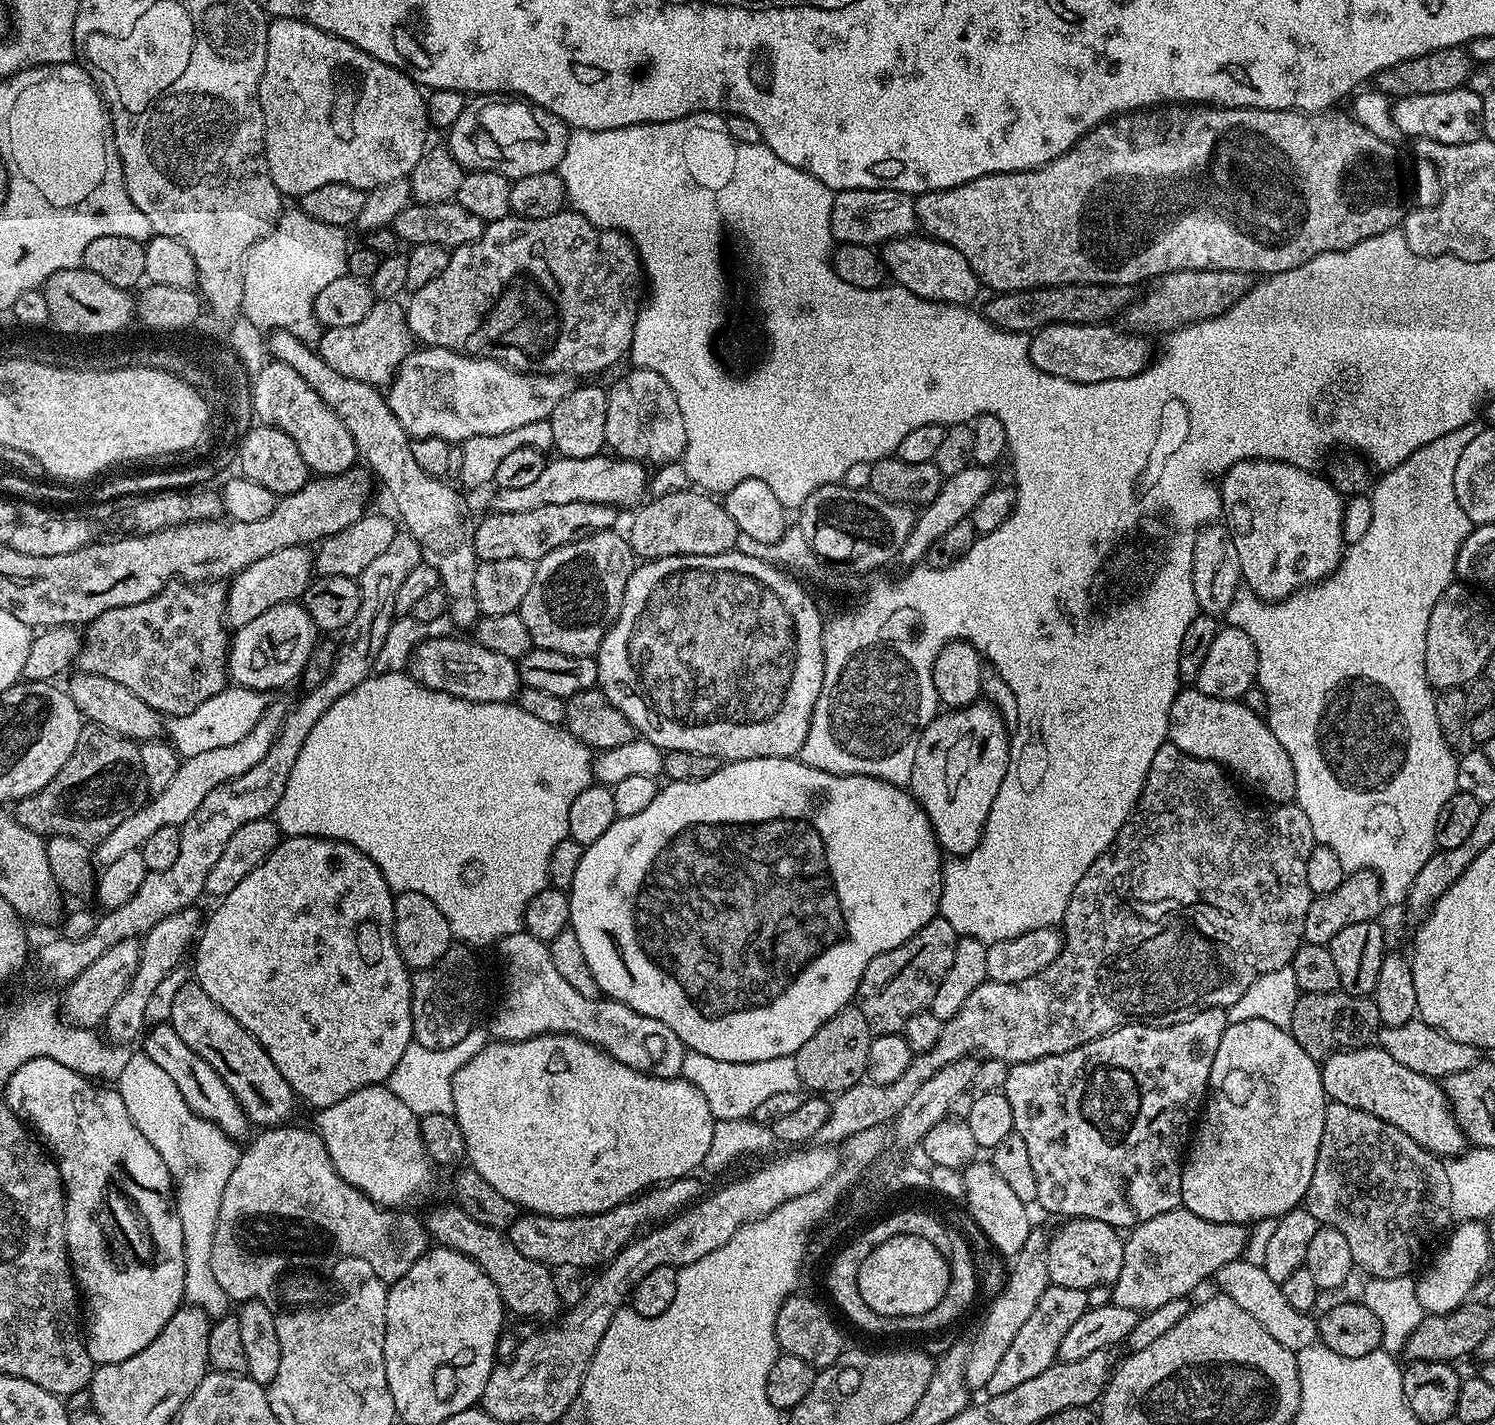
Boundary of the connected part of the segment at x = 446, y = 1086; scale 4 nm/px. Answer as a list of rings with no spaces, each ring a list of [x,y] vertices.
[[[477,1026],[472,1028],[457,1045],[447,1047],[444,1051],[430,1050],[429,1047],[415,1042],[408,1044],[397,1066],[387,1078],[387,1087],[416,1115],[453,1113],[453,1076],[466,1062],[485,1048],[491,1036],[491,1031],[487,1027]]]

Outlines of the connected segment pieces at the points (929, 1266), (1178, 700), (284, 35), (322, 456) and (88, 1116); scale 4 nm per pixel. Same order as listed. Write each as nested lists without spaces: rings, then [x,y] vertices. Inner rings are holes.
[[[898,1234],[873,1250],[858,1270],[858,1290],[863,1300],[879,1315],[920,1315],[939,1306],[947,1294],[950,1260],[921,1236]]]
[[[1195,686],[1177,691],[1168,711],[1168,740],[1186,754],[1200,760],[1212,760],[1237,781],[1245,780],[1254,791],[1273,800],[1273,805],[1283,806],[1296,799],[1296,779],[1290,754],[1282,750],[1282,742],[1274,738],[1265,717],[1247,708],[1240,700],[1210,698]]]
[[[276,18],[269,23],[266,66],[260,79],[259,97],[260,109],[264,115],[264,163],[268,165],[268,176],[274,182],[276,189],[279,190],[281,197],[284,198],[288,198],[288,196],[299,198],[310,194],[310,190],[318,190],[318,186],[326,186],[327,184],[345,184],[346,186],[371,190],[386,182],[411,177],[418,158],[422,158],[424,149],[429,143],[428,106],[425,93],[419,84],[414,83],[402,70],[374,58],[366,50],[362,50],[334,34],[318,30],[313,24],[307,24],[304,20]]]
[[[272,360],[260,373],[255,373],[252,381],[252,411],[261,425],[280,428],[294,438],[298,454],[302,454],[309,473],[333,476],[357,463],[356,447],[354,438],[350,438],[350,430],[346,430],[346,426],[342,426],[339,418],[328,409],[326,402],[322,402],[322,398],[310,390],[306,378],[282,362]]]
[[[34,1058],[14,1072],[11,1079],[8,1080],[6,1091],[8,1091],[6,1099],[12,1111],[26,1117],[27,1123],[39,1133],[43,1143],[47,1145],[51,1155],[60,1165],[60,1177],[64,1183],[64,1229],[68,1243],[68,1259],[72,1261],[72,1275],[79,1291],[83,1295],[85,1292],[86,1295],[92,1296],[88,1300],[88,1312],[92,1315],[92,1325],[89,1328],[87,1325],[86,1343],[93,1365],[126,1362],[126,1358],[134,1358],[134,1354],[138,1354],[138,1350],[146,1350],[146,1346],[150,1346],[150,1342],[154,1342],[154,1338],[158,1338],[158,1334],[166,1326],[166,1322],[170,1322],[172,1315],[185,1303],[186,1262],[182,1242],[182,1222],[178,1222],[172,1175],[168,1173],[166,1162],[162,1162],[162,1154],[158,1154],[158,1150],[154,1150],[154,1146],[130,1118],[130,1114],[126,1110],[126,1102],[122,1102],[120,1093],[115,1087],[101,1086],[99,1083],[89,1080],[87,1076],[79,1076],[74,1070],[66,1070],[66,1066],[62,1066],[62,1062],[54,1062],[50,1058]]]

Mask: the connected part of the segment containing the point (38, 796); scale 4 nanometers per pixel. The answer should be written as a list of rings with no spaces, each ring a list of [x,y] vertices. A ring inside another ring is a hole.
[[[84,726],[78,734],[74,754],[66,758],[66,766],[42,790],[15,801],[14,819],[42,838],[64,836],[68,840],[98,842],[136,811],[145,796],[137,741],[99,726]]]

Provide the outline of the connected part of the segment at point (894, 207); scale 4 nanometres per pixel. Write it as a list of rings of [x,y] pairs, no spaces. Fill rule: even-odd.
[[[846,188],[837,191],[832,198],[830,230],[832,240],[840,244],[879,246],[886,240],[909,235],[917,224],[916,205],[913,197],[906,192],[881,188]]]

